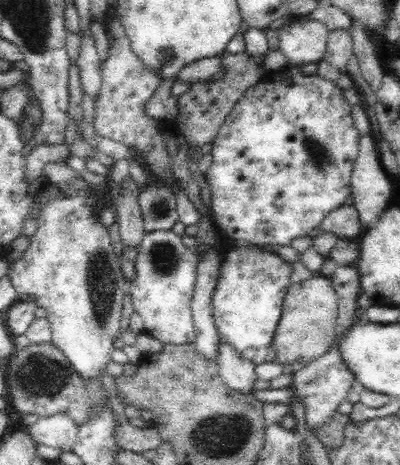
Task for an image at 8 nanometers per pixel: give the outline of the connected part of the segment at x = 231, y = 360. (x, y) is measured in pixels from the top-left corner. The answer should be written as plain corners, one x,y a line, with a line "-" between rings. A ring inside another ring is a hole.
219,340
219,354
216,358
216,366
219,370
219,376
226,383
228,388
237,390
238,392
252,392
255,390
252,383
256,380
254,374
255,364
252,361
241,358
225,342

